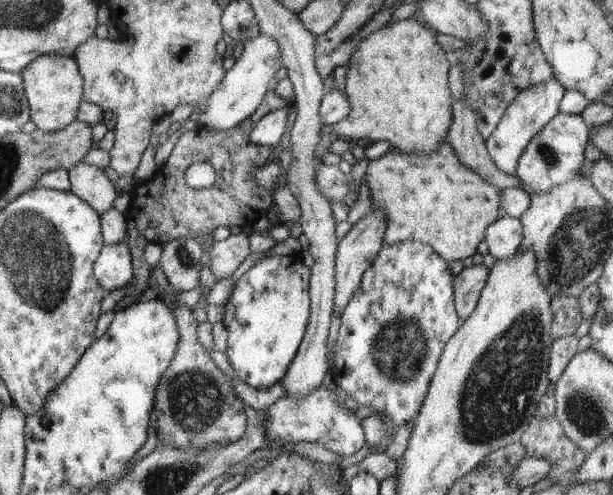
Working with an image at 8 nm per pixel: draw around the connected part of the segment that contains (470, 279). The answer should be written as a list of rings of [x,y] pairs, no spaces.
[[[483,263],[472,264],[454,276],[454,305],[460,322],[465,322],[475,310],[489,276],[488,271]]]

